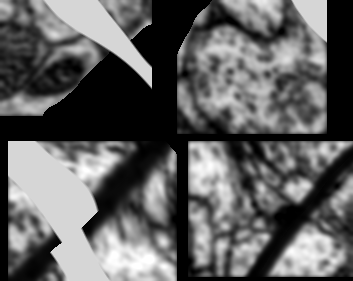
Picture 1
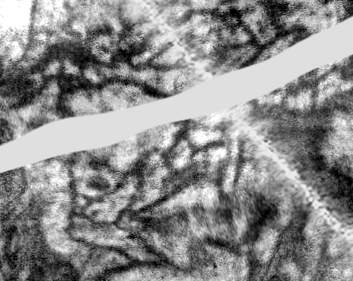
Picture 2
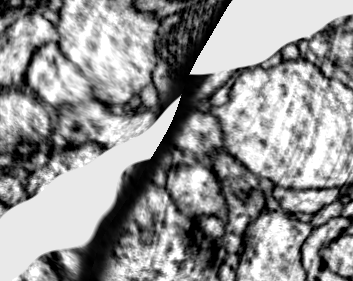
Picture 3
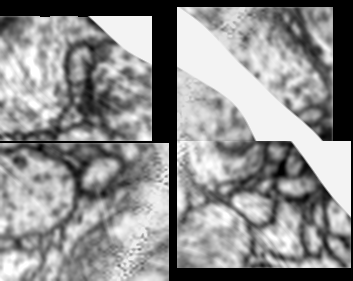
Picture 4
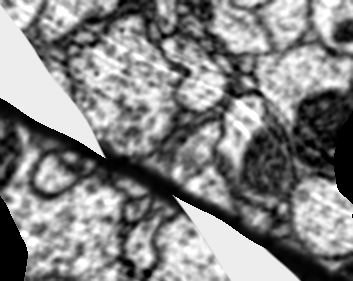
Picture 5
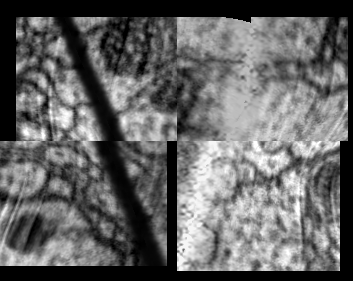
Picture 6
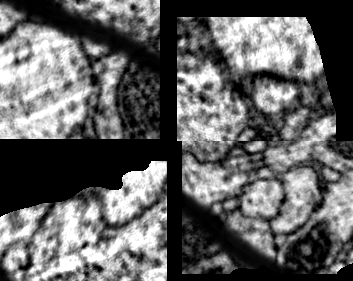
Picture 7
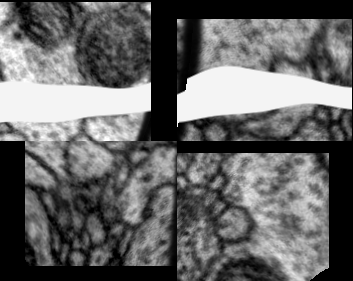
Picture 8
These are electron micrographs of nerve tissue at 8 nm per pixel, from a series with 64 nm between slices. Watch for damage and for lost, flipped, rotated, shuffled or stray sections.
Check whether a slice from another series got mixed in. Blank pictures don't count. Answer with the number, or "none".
2

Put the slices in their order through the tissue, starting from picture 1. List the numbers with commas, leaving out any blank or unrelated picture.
1, 3, 7, 4, 8, 5, 6

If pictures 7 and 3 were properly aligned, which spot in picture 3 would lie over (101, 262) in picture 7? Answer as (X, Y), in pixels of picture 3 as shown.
(122, 269)

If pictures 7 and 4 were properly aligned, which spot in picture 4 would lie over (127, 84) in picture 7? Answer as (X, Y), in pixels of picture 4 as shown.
(82, 243)

